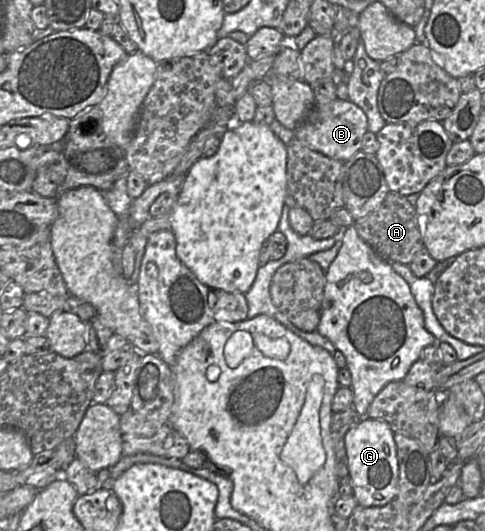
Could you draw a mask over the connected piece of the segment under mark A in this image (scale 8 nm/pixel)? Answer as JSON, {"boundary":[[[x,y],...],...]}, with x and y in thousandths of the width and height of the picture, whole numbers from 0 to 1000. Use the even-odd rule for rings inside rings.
{"boundary":[[[804,360],[773,397],[732,416],[730,424],[740,446],[802,493],[843,499],[856,478],[874,465],[858,392],[823,363]]]}

